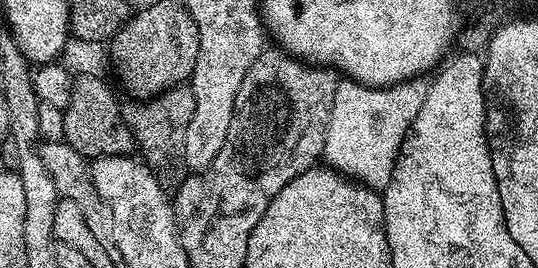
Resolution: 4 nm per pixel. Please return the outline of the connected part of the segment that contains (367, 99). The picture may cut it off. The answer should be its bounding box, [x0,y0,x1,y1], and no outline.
[323,79,426,190]

